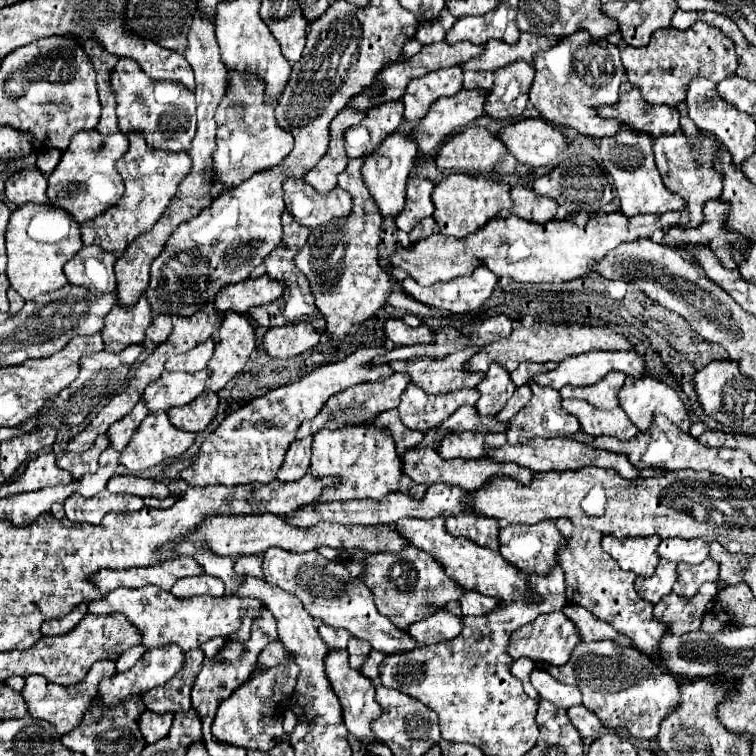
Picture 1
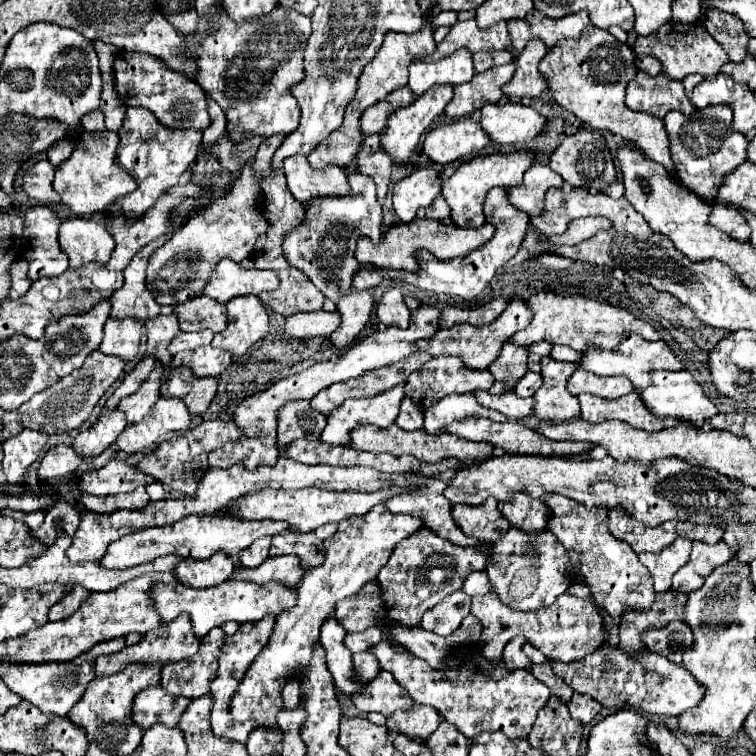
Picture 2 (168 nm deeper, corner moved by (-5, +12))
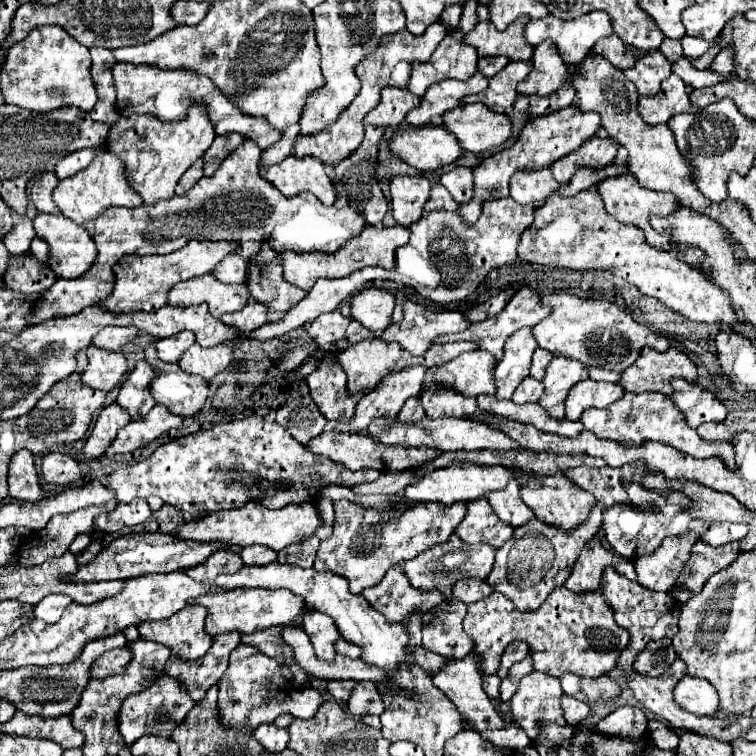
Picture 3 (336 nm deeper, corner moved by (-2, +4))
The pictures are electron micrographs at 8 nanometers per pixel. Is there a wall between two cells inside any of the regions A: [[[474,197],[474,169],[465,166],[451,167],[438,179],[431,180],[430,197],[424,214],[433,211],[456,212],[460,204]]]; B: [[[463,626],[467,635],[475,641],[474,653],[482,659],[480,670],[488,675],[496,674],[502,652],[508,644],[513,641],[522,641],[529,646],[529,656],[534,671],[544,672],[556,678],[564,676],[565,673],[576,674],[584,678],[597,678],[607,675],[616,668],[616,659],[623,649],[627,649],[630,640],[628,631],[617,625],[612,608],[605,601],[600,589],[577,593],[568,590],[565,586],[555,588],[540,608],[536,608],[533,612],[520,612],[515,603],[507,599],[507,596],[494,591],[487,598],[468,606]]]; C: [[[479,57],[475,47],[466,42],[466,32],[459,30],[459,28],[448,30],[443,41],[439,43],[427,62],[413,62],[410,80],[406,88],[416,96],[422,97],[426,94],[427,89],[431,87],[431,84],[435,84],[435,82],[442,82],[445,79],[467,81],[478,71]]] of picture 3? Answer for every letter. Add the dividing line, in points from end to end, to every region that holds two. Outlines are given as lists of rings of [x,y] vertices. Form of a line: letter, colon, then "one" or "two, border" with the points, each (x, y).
A: two, border (438, 178), (439, 182), (459, 205)
B: one
C: one

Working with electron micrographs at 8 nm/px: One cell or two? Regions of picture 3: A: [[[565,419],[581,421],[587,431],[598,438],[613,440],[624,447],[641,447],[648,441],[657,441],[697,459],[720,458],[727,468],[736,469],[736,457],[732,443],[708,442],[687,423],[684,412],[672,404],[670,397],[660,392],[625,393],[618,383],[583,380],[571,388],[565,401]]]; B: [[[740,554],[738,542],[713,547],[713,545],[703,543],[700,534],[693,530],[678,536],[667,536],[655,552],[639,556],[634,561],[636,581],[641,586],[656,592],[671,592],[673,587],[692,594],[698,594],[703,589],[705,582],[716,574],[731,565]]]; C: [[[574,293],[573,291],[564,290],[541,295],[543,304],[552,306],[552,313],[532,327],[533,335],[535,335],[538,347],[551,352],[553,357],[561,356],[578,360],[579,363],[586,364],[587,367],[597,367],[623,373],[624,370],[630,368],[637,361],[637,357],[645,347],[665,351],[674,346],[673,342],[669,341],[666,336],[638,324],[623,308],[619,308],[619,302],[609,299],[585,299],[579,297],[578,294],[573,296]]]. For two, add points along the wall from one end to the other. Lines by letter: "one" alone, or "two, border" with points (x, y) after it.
A: two, border (625, 394), (605, 407), (588, 407), (580, 415), (580, 420)
B: two, border (699, 539), (691, 547), (690, 556), (676, 578), (676, 586)
C: one

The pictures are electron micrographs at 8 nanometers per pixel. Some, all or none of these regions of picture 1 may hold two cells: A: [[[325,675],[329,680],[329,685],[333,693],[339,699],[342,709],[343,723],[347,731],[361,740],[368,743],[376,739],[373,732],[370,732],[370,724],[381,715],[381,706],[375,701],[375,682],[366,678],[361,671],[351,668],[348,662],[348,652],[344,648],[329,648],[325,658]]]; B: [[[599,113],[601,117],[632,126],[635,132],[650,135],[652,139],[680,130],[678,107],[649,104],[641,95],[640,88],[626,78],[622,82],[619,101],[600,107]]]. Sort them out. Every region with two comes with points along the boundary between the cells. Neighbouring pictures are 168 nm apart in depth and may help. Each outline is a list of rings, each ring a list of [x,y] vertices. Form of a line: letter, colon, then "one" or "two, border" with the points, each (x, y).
A: one
B: one

